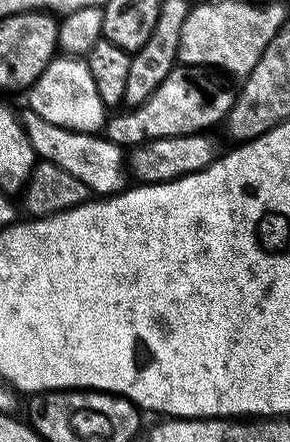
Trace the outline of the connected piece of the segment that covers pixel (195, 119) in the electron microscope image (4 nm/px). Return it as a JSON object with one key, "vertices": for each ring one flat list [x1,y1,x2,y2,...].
{"vertices":[[177,65,173,71,167,73,167,81,147,97,147,101,138,107,122,110,122,115,117,115,108,120,107,138,130,149,147,142,149,139,171,138,176,135,200,135,208,132,208,127,213,127,226,122,226,116,233,107,234,92,220,87,212,79,210,72,204,67,186,67]]}

